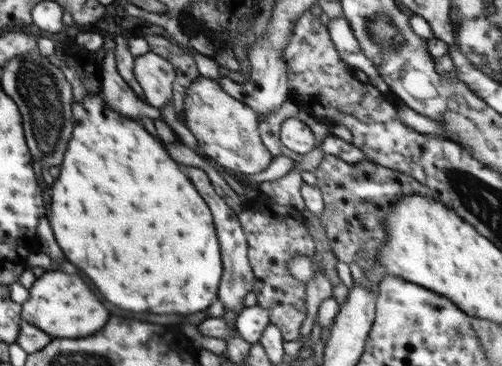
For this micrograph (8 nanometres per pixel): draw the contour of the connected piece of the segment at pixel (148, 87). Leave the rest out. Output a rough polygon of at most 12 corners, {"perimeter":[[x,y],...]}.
{"perimeter":[[153,52],[135,56],[135,80],[145,102],[173,103],[175,72]]}

